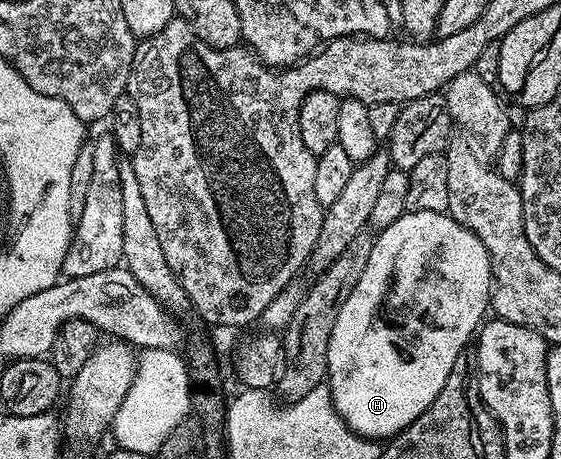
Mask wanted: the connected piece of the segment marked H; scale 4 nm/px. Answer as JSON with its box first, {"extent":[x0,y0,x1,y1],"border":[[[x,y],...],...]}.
{"extent":[325,211,491,441],"border":[[[406,211],[377,232],[364,274],[337,304],[336,321],[328,337],[325,378],[342,420],[358,436],[375,441],[389,440],[416,421],[444,389],[456,357],[464,354],[466,342],[475,338],[491,303],[490,254],[453,214]]]}

